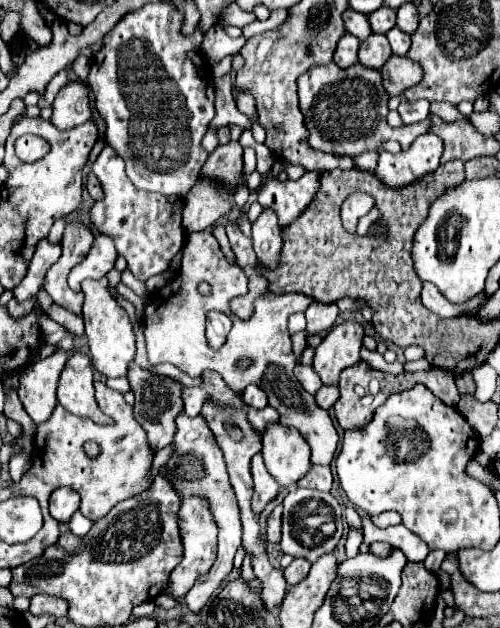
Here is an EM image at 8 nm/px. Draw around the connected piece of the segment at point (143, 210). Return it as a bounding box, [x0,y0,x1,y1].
[92,144,186,282]

